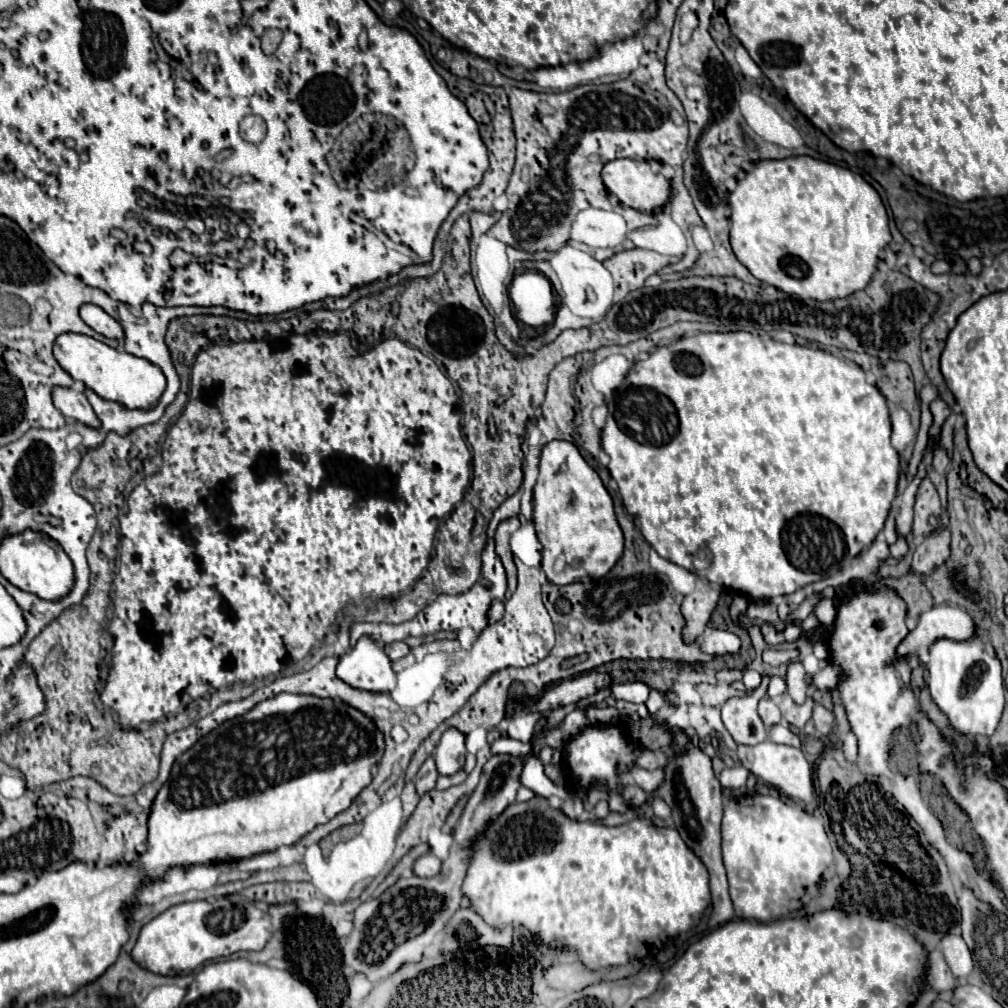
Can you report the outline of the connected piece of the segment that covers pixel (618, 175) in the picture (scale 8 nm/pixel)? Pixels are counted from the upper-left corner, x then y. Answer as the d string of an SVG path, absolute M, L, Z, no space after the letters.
M622 158L622 160L610 160L608 164L604 164L602 168L602 180L604 186L618 196L618 200L634 210L640 212L654 212L654 210L662 210L662 206L668 202L670 198L670 182L658 174L652 172L648 162L638 162L638 160L630 160L630 158Z

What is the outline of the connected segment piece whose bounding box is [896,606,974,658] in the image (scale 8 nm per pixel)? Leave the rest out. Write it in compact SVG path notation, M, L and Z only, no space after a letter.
M934 606L920 616L916 630L908 634L908 638L898 646L898 658L914 658L928 656L928 648L938 638L950 640L968 640L974 634L972 616L956 606Z

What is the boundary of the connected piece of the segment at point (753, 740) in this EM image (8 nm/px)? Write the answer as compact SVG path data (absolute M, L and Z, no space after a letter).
M748 694L742 698L730 698L722 706L722 722L736 744L760 744L768 738L768 730L756 712L758 700L760 698L754 694Z

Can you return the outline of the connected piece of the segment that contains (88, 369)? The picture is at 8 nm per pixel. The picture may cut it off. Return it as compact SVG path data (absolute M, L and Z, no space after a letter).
M60 334L54 342L54 358L74 380L84 382L104 400L120 402L126 408L152 408L166 388L166 378L156 364L124 350L110 348L108 344L98 342L86 334Z

